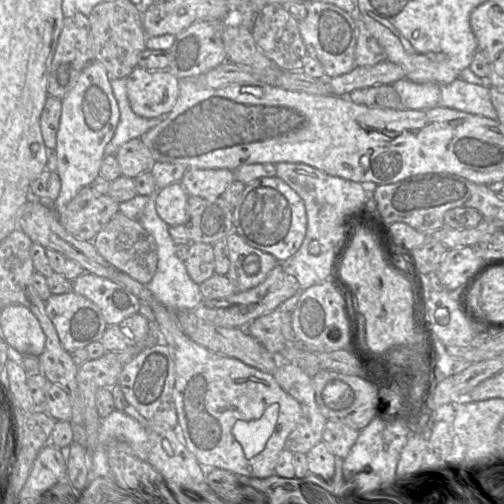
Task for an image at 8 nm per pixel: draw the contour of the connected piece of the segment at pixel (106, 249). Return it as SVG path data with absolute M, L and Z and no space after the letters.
M117 212L92 242L97 252L118 271L144 285L153 278L158 262L157 246L153 236L138 221Z

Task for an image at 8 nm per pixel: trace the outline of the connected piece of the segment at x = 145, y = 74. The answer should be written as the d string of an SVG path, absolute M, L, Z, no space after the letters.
M137 66L126 78L131 109L144 118L167 116L179 96L180 82L169 69L149 71Z

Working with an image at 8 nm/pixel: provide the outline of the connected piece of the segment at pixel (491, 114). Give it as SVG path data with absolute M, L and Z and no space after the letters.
M457 78L450 84L440 86L439 105L492 120L498 119L487 84L475 85Z

